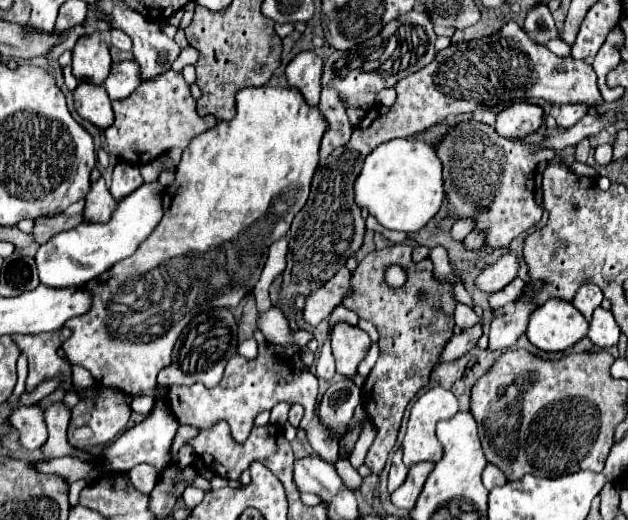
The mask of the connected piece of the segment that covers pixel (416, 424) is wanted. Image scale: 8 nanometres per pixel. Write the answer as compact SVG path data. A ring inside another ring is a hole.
M431 388L429 392L425 392L411 408L411 416L407 422L407 432L403 438L403 464L405 466L415 466L419 462L439 462L443 456L441 444L437 442L435 436L435 426L439 420L449 420L457 414L457 398L453 396L453 392L445 390L445 388Z

